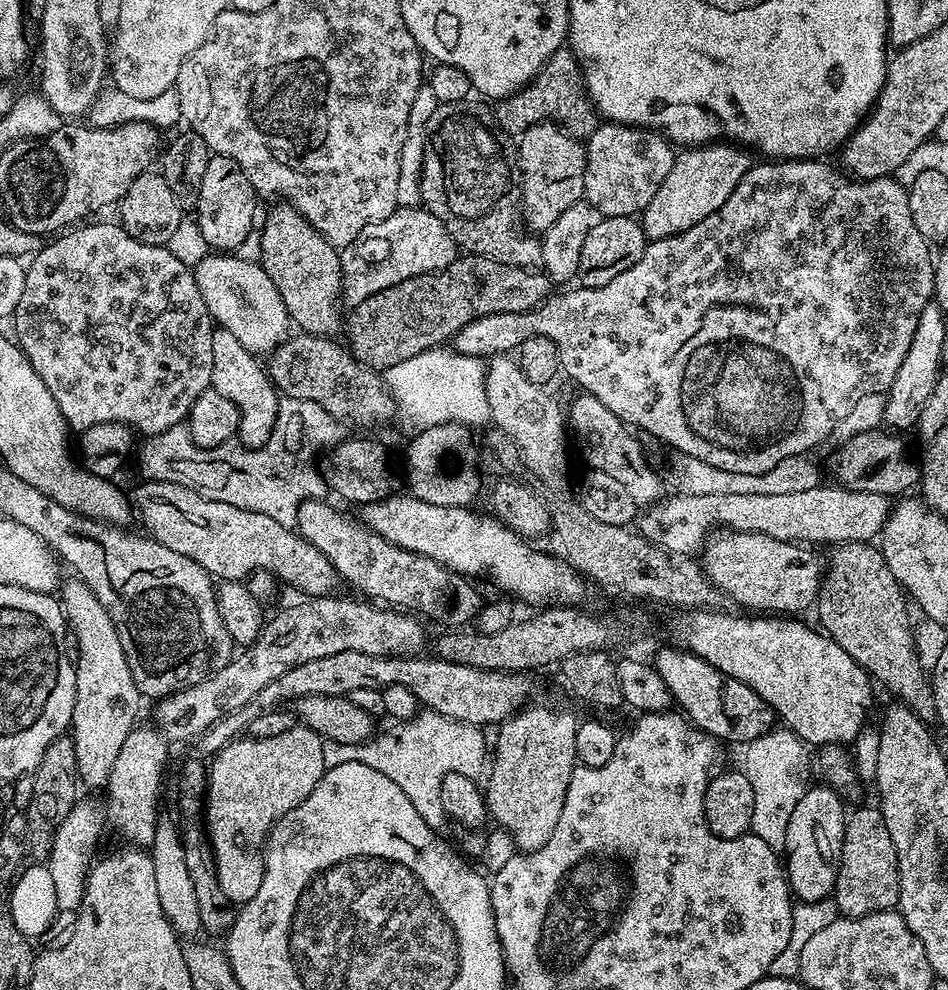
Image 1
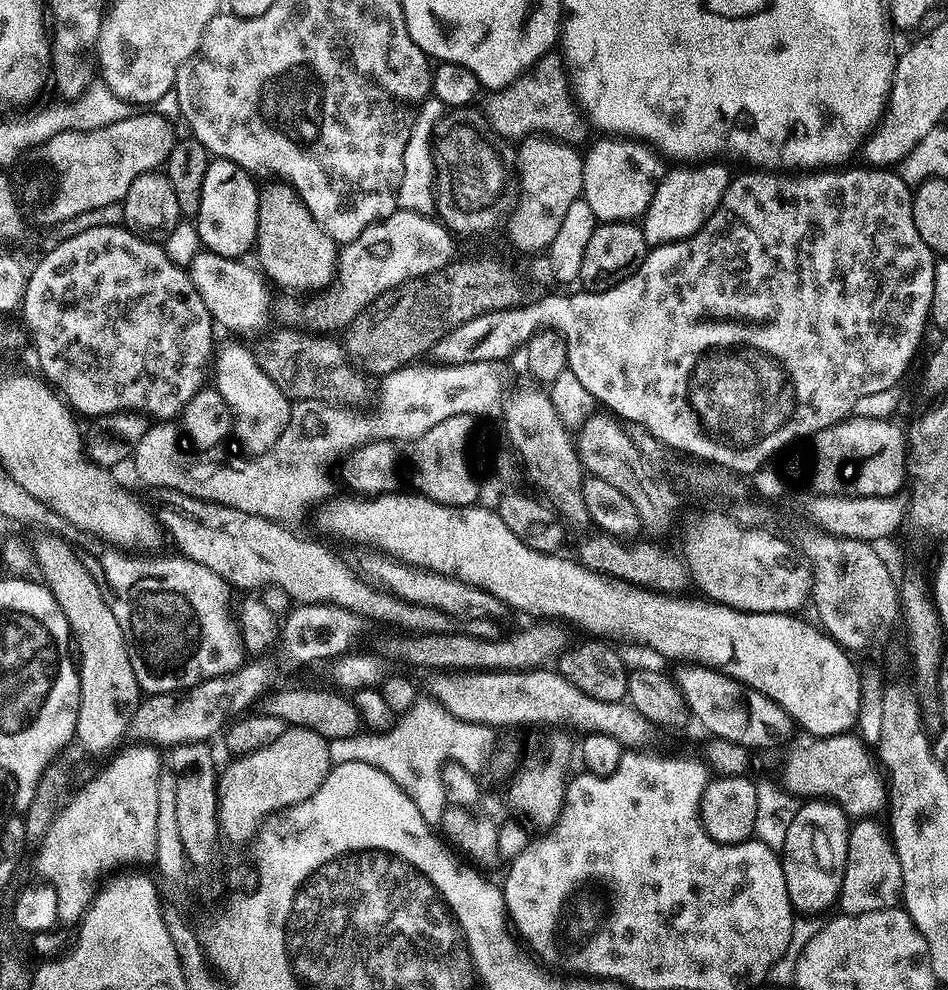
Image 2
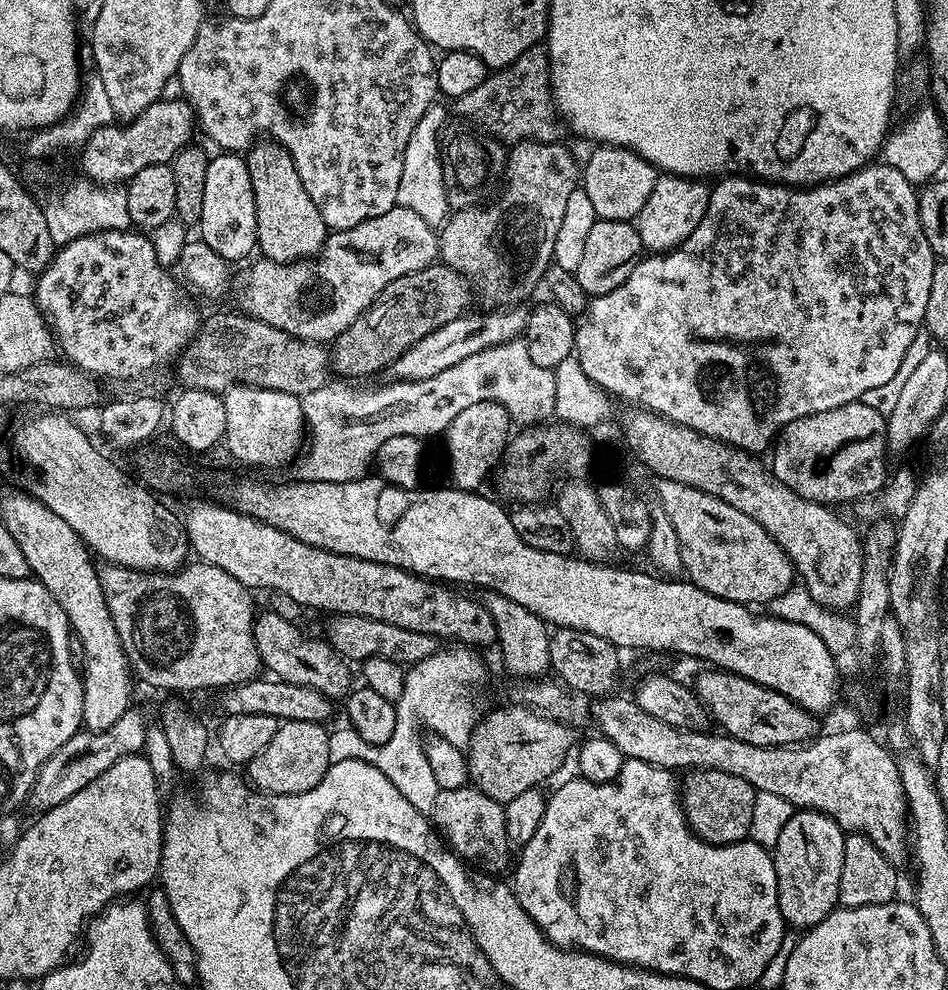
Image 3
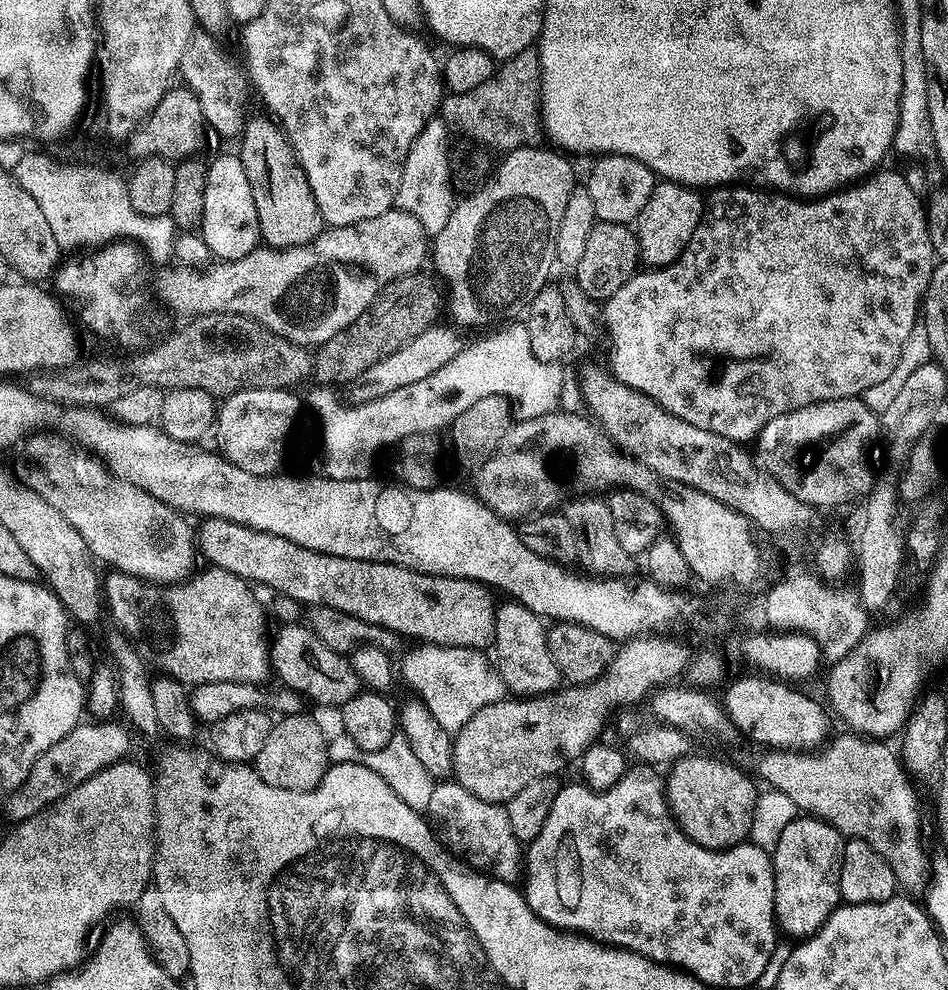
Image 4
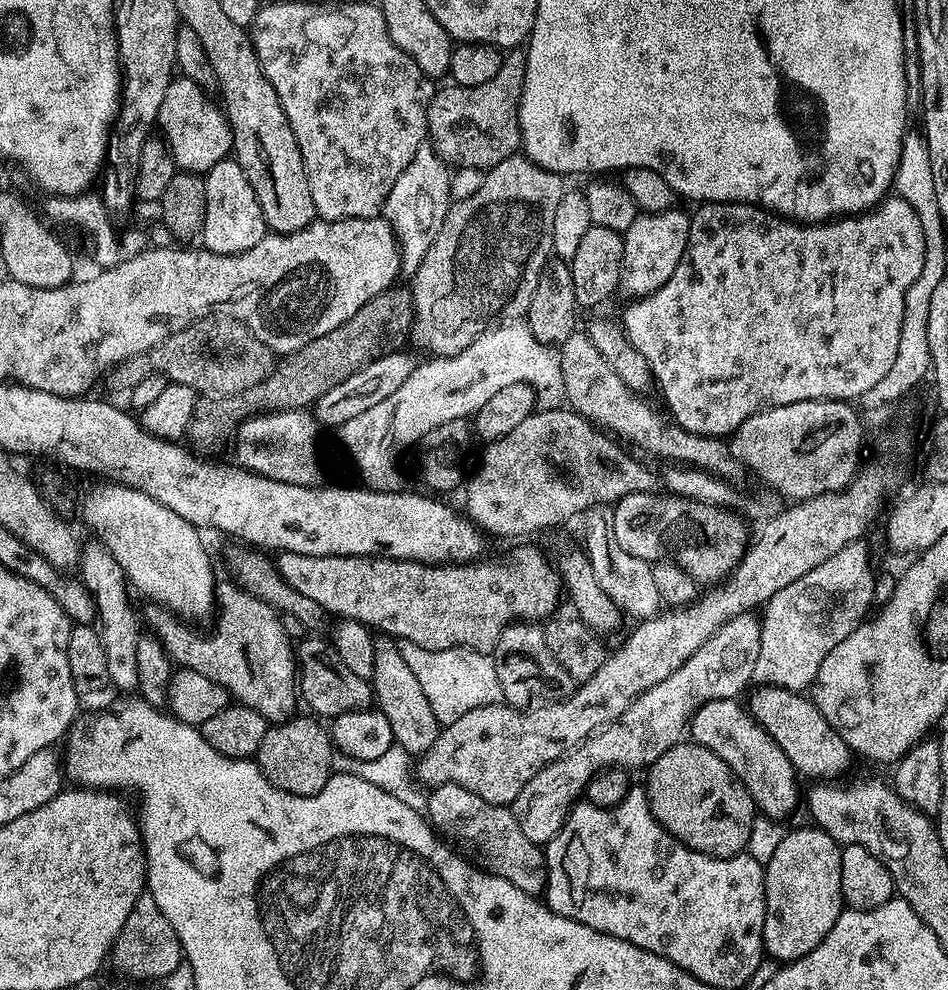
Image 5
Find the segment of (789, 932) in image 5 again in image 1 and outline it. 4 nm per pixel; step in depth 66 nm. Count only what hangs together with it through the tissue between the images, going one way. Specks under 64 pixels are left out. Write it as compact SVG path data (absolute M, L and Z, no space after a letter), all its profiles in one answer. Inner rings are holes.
M827 786L809 787L802 794L794 814L790 814L790 826L786 826L786 875L791 895L800 902L827 900L835 893L840 869L840 855L844 841L846 811L840 801L841 793Z

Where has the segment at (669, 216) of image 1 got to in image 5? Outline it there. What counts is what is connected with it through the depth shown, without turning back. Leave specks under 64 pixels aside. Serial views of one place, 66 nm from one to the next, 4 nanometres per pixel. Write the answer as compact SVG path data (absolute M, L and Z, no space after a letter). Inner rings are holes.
M676 206L660 211L649 211L638 214L634 222L622 233L624 240L624 262L620 265L618 277L619 291L624 291L628 298L647 296L674 274L674 266L678 264L684 253L688 240L689 213L679 212Z

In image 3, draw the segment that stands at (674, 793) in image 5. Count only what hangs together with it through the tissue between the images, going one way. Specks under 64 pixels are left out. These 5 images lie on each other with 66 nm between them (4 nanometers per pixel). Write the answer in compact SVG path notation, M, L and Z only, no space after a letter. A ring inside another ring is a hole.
M698 768L687 773L688 776L682 780L682 787L679 789L680 803L684 810L684 816L693 832L708 844L738 844L741 840L749 839L750 817L754 815L754 798L756 789L750 786L742 778L734 774L722 774L722 770L713 768Z

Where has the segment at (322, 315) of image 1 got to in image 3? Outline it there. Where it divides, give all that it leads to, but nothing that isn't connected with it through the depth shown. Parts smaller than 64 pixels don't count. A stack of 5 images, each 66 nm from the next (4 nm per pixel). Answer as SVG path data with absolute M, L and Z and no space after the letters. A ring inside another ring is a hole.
M264 138L248 149L246 163L250 186L254 186L254 206L258 218L256 246L259 255L279 264L291 264L315 257L324 247L330 229L324 223L322 214L318 214L318 206L310 202L310 194L306 194L306 186L302 186L302 178L294 166L292 156L275 140Z

